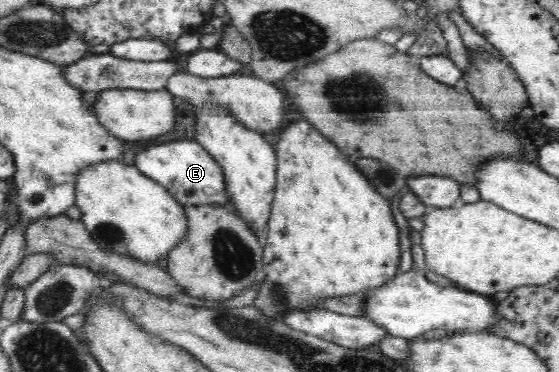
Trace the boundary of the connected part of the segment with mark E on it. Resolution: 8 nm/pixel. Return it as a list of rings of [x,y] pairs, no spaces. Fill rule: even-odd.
[[[183,139],[144,147],[134,157],[134,165],[147,177],[160,183],[183,206],[229,204],[224,171],[217,160],[196,140]]]

